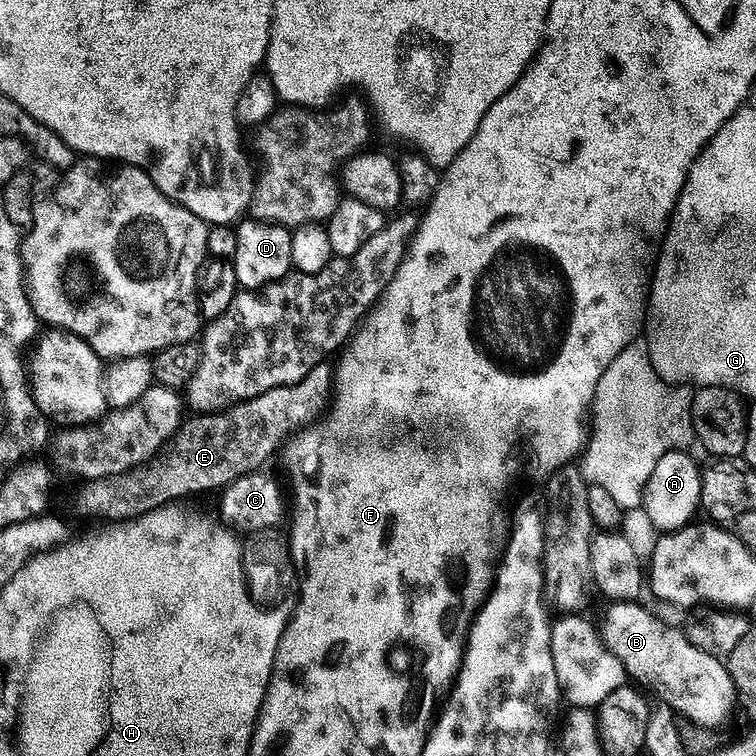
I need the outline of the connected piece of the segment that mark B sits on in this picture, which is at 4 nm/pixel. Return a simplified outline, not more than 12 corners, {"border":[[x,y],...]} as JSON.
{"border":[[640,602],[598,624],[629,681],[712,728],[738,701],[727,663]]}

